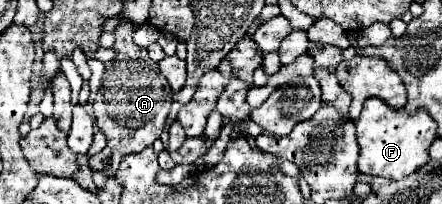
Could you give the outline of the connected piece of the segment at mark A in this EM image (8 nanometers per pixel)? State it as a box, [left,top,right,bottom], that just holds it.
[90,19,174,177]

